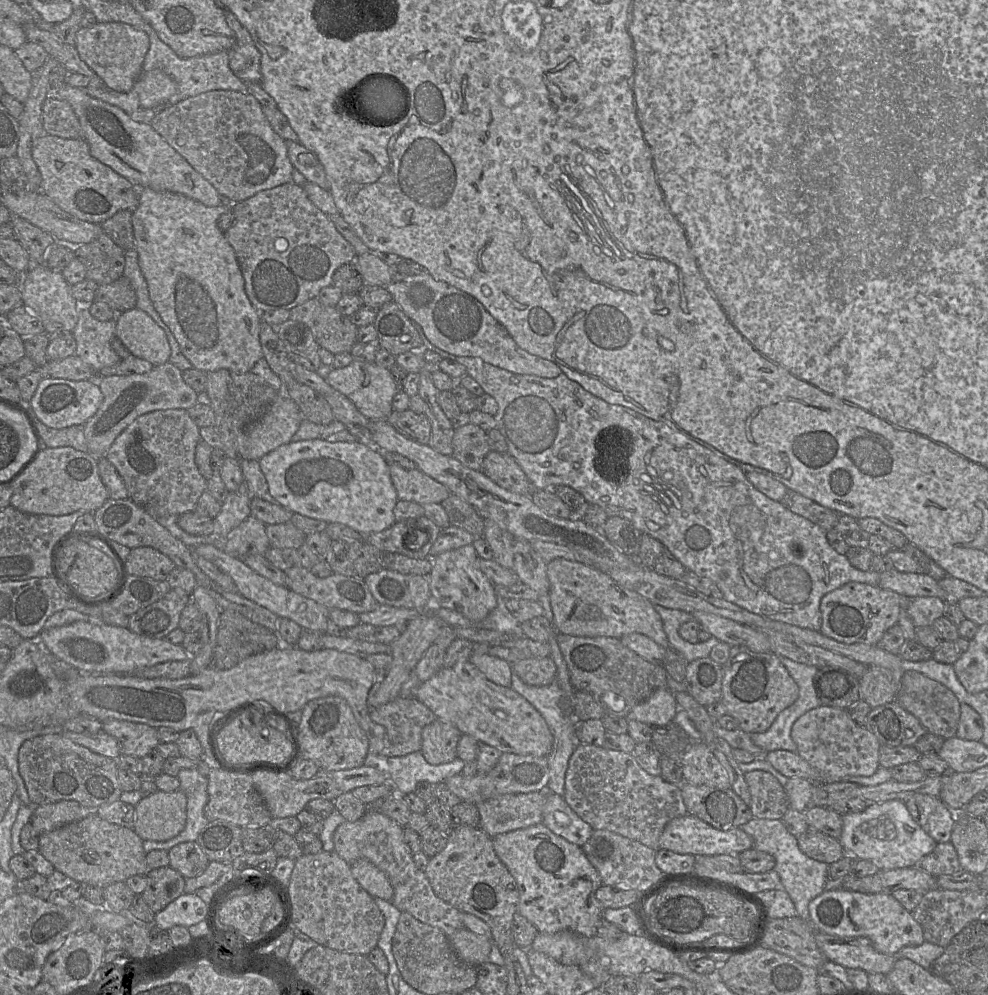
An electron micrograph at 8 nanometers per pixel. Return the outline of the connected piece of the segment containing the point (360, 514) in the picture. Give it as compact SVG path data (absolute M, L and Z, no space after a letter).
M322 439L284 444L263 456L259 461L271 496L284 508L309 518L344 524L362 535L388 529L396 523L394 508L398 502L389 465L381 451L359 442L328 442Z

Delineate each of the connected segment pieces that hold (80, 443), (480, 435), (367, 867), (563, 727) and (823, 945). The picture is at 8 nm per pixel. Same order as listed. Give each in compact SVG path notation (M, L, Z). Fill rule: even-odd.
M32 409L28 413L28 417L32 421L43 443L44 449L72 447L82 452L88 452L84 435L84 425L72 425L67 428L51 428L38 420Z
M471 423L455 430L452 446L452 457L465 467L480 471L485 456L491 451L487 432Z
M358 859L350 865L357 882L374 898L391 901L394 890L386 875L367 859Z
M512 670L511 686L514 691L525 698L543 717L553 737L553 747L547 756L549 782L547 789L553 794L564 796L565 774L571 755L579 745L579 741L574 731L574 718L569 712L569 700L565 699L562 691L555 680L546 686L530 686L525 684L518 675Z
M814 930L814 939L827 961L846 969L862 969L868 974L887 975L896 962L895 956L878 952L867 938L840 938Z

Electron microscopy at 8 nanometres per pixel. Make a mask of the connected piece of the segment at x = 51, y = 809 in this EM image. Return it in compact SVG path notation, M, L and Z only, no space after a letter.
M72 800L43 804L34 807L29 824L39 834L43 834L81 820L93 811L94 809Z

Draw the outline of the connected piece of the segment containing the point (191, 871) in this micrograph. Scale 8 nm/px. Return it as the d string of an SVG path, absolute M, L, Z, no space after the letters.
M196 841L183 842L169 851L169 866L185 879L196 877L204 872L210 862Z

